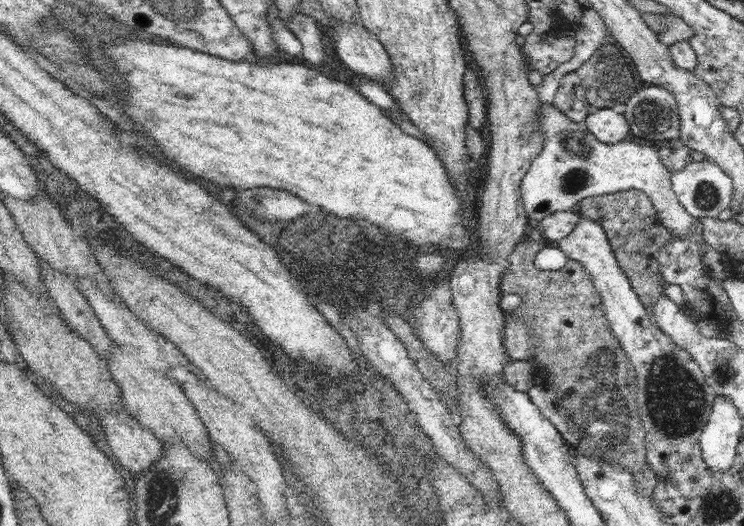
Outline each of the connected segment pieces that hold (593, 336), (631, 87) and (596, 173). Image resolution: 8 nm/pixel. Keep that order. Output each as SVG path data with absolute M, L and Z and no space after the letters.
M525 238L515 246L509 258L509 266L505 268L501 279L501 294L518 294L521 303L511 313L505 313L506 320L513 319L521 322L533 336L533 349L526 358L535 366L535 373L539 384L548 384L556 391L562 407L575 420L576 426L585 435L576 446L570 446L568 453L575 462L576 455L595 456L600 463L619 466L632 475L634 488L644 498L651 498L656 484L656 475L648 466L645 430L637 409L637 372L627 357L620 341L612 333L611 325L603 311L602 299L591 278L580 263L568 259L567 264L560 270L538 270L534 266L534 258L543 246L548 244L544 239L542 244L536 244Z
M609 41L600 45L588 62L582 64L577 70L581 83L585 86L585 95L590 103L589 114L594 114L601 108L614 109L623 113L625 105L636 92L636 80L634 80L633 61L629 53L615 41Z
M553 103L542 104L539 121L540 130L544 133L543 147L520 184L524 208L532 224L554 212L575 210L586 197L638 189L648 195L660 223L668 231L678 237L687 235L694 216L690 216L680 204L671 187L671 172L662 164L659 152L652 146L626 140L614 144L602 143L585 122L577 123L568 118Z

